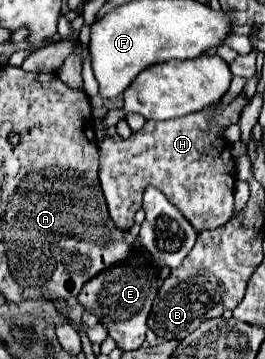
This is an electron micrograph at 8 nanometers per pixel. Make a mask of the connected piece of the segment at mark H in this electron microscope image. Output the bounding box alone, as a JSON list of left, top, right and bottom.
[100,95,248,233]

